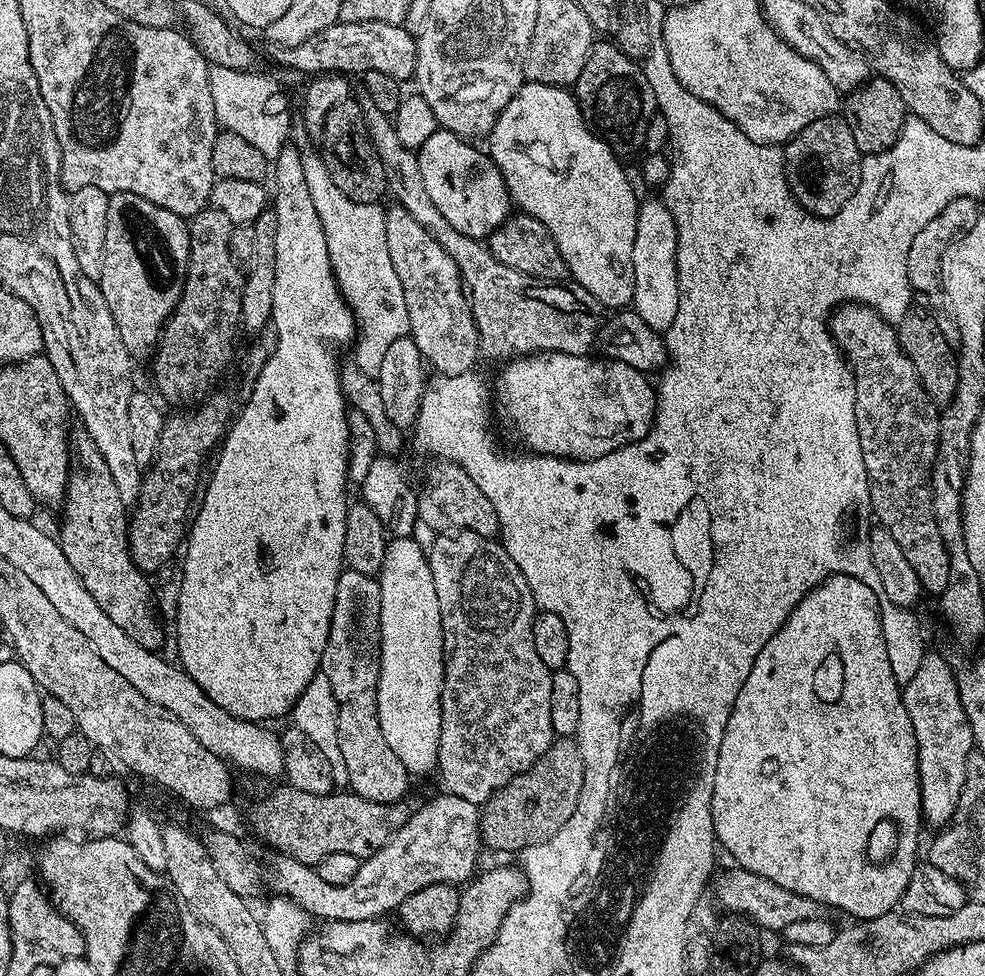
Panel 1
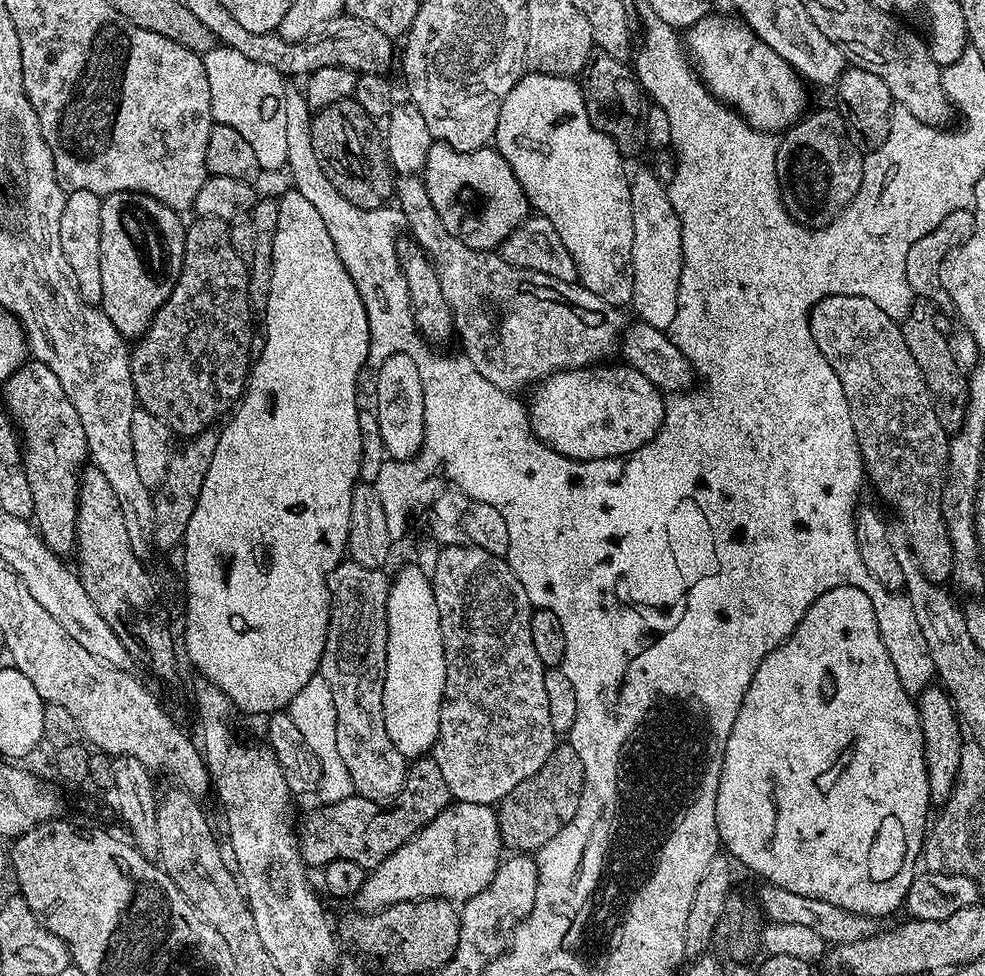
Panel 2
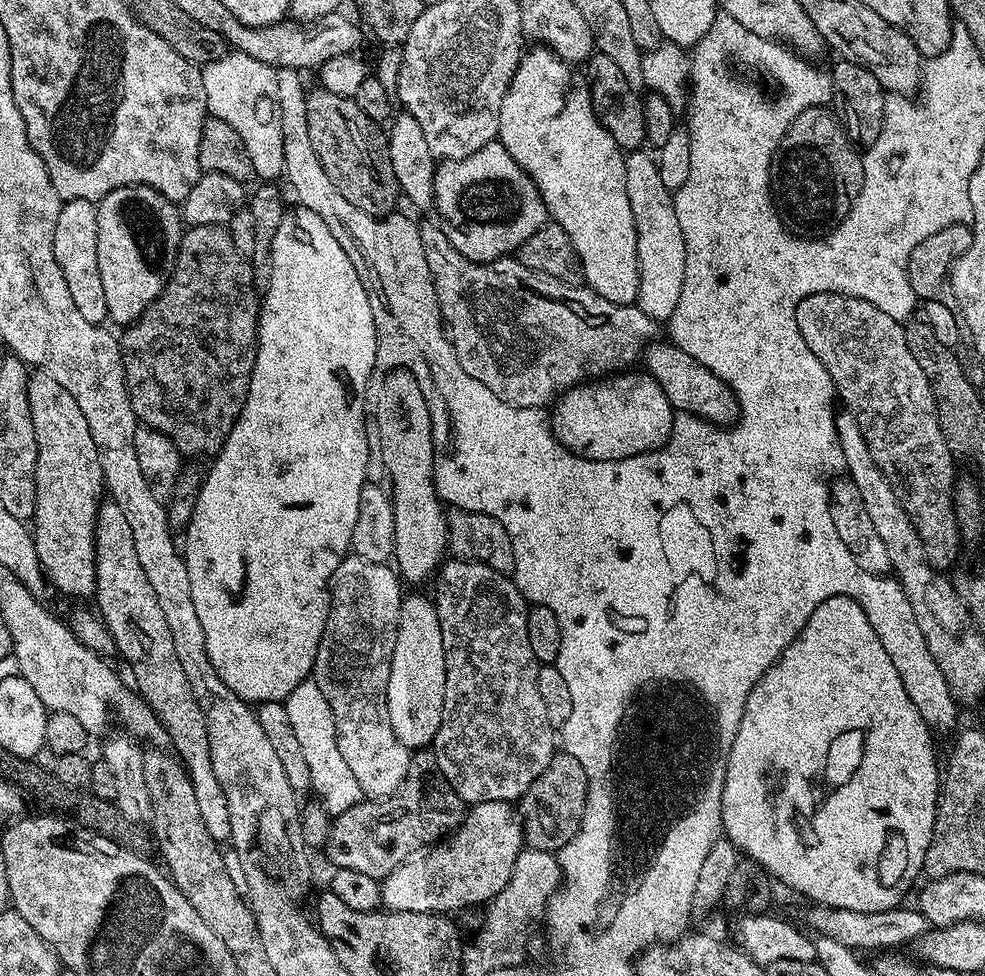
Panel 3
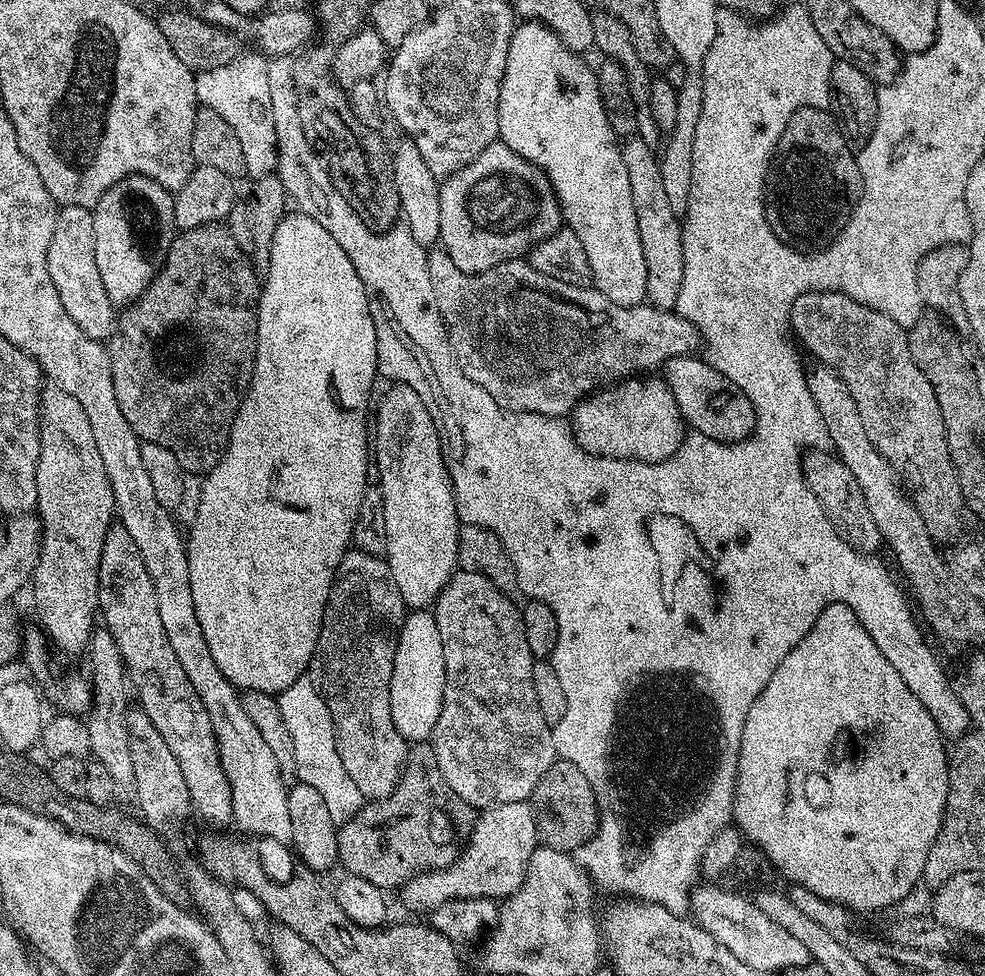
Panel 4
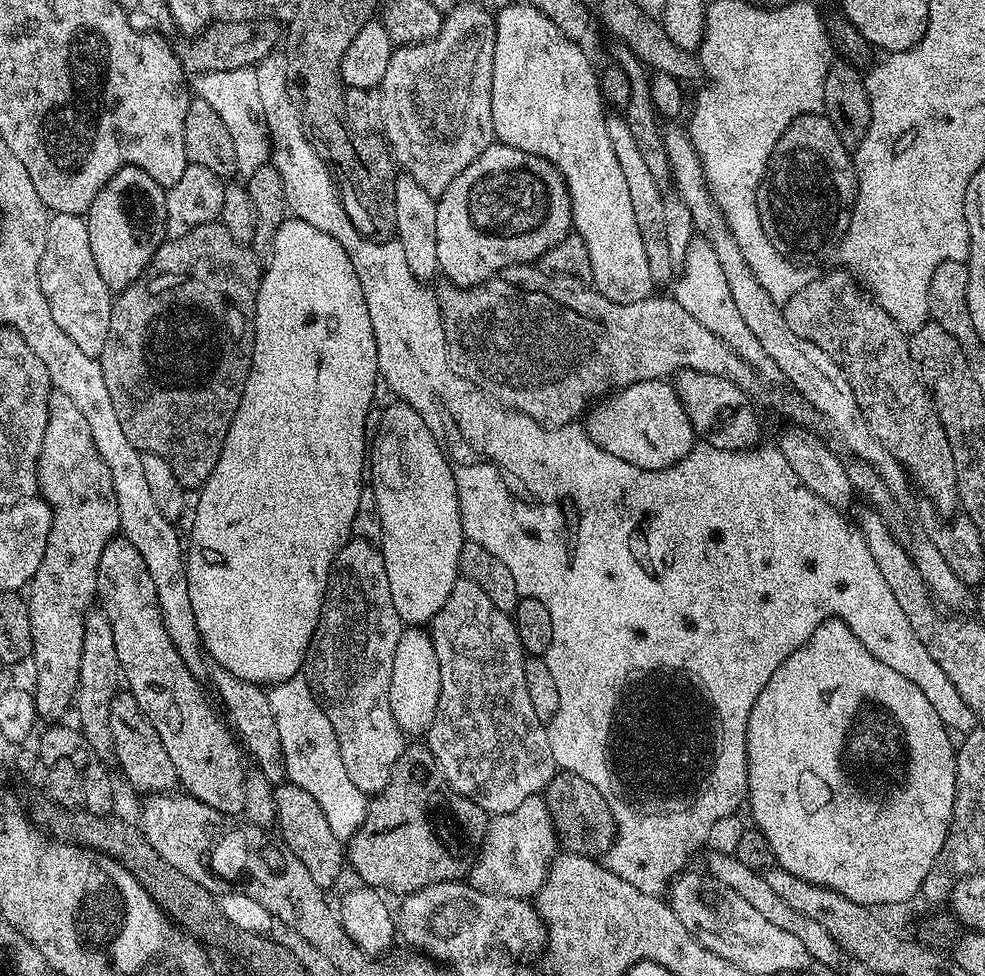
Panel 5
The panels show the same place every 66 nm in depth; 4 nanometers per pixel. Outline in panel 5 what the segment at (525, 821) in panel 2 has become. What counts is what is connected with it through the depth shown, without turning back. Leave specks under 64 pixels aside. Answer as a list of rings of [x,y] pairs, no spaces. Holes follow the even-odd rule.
[[[557,771],[542,795],[556,827],[556,838],[561,849],[593,858],[600,858],[608,853],[616,840],[614,814],[606,798],[602,798],[602,794],[598,794],[598,790],[590,786],[586,778],[573,772]]]

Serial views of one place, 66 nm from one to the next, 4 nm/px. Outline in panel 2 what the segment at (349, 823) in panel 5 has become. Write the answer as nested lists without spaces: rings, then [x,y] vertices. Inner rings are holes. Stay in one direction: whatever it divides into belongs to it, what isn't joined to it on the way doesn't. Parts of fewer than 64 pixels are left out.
[[[319,674],[310,678],[310,682],[306,682],[306,686],[302,686],[302,690],[298,690],[298,694],[294,694],[286,711],[288,717],[294,722],[294,726],[298,726],[298,734],[302,734],[313,761],[320,769],[318,796],[321,796],[321,801],[324,804],[333,804],[350,798],[354,794],[352,779],[350,770],[346,770],[342,757],[338,755],[334,697],[330,694],[330,686],[327,685],[326,678],[322,678]]]

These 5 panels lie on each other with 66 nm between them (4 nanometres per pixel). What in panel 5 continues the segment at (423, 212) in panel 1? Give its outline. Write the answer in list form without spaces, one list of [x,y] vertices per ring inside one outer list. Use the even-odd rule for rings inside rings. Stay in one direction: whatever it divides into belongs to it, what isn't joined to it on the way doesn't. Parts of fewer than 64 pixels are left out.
[[[515,264],[514,266],[510,266],[509,268],[503,268],[499,274],[495,276],[495,278],[488,280],[485,284],[480,284],[476,288],[460,288],[456,284],[450,284],[447,282],[441,283],[441,288],[438,288],[438,299],[440,301],[440,313],[442,314],[442,318],[444,319],[444,333],[446,334],[446,346],[448,347],[448,357],[450,358],[450,362],[452,363],[453,368],[455,368],[458,374],[462,374],[470,383],[473,384],[475,388],[480,389],[481,392],[484,393],[485,396],[496,401],[497,404],[511,408],[514,412],[521,412],[522,414],[526,414],[530,418],[534,418],[534,422],[538,422],[539,424],[544,425],[546,428],[560,428],[564,424],[571,424],[573,422],[579,421],[581,417],[585,415],[589,411],[590,405],[593,402],[599,401],[601,398],[609,395],[613,390],[617,388],[625,388],[626,386],[630,386],[631,384],[637,384],[638,382],[646,382],[647,380],[662,380],[665,378],[675,377],[677,372],[682,372],[684,370],[698,370],[699,372],[705,372],[706,374],[714,374],[715,376],[721,376],[722,378],[726,378],[730,382],[734,382],[741,388],[744,392],[749,394],[755,393],[756,388],[756,380],[751,376],[748,371],[750,371],[750,365],[747,360],[743,360],[725,340],[720,339],[720,337],[715,336],[711,330],[709,330],[706,326],[702,326],[702,322],[698,322],[698,318],[692,317],[690,314],[686,314],[686,310],[682,310],[682,306],[676,299],[674,299],[671,295],[668,296],[659,296],[659,294],[653,294],[647,296],[645,300],[639,300],[638,302],[634,302],[633,304],[619,304],[618,302],[610,302],[603,296],[602,293],[597,292],[595,290],[585,290],[583,288],[567,288],[566,286],[562,286],[561,284],[555,284],[550,277],[546,274],[542,274],[540,272],[539,267],[533,266],[532,264]]]

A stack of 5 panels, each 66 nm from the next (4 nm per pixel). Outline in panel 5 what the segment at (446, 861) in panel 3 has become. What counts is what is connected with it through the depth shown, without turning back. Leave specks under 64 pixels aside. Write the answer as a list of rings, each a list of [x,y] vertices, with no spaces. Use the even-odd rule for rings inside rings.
[[[543,795],[531,796],[509,812],[499,813],[489,823],[484,844],[472,861],[470,883],[473,888],[495,896],[535,897],[544,887],[548,867],[558,855],[556,827]]]

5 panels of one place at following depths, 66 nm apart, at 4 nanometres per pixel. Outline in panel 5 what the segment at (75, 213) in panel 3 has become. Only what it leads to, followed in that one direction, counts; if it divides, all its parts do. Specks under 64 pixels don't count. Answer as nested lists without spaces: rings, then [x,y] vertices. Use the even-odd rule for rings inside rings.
[[[58,212],[49,219],[46,250],[42,250],[42,262],[38,262],[38,282],[62,334],[66,334],[82,354],[98,358],[106,342],[106,330],[110,330],[114,293],[102,282],[98,266],[94,266],[88,222],[84,216]]]

